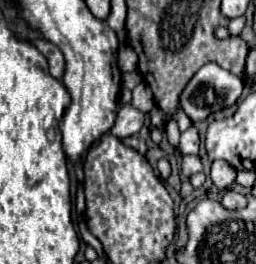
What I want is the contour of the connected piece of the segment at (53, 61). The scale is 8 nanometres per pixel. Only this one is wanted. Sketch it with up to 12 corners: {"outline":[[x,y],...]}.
{"outline":[[58,48],[48,56],[50,74],[64,78],[64,56]]}

